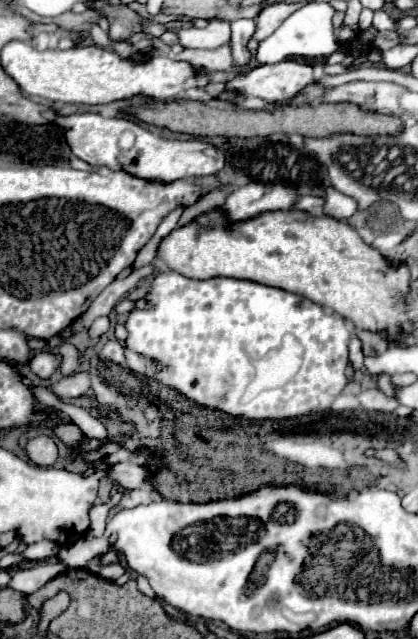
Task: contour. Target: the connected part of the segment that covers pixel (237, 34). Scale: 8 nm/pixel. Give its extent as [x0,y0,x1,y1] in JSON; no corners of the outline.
[231,18,255,66]

